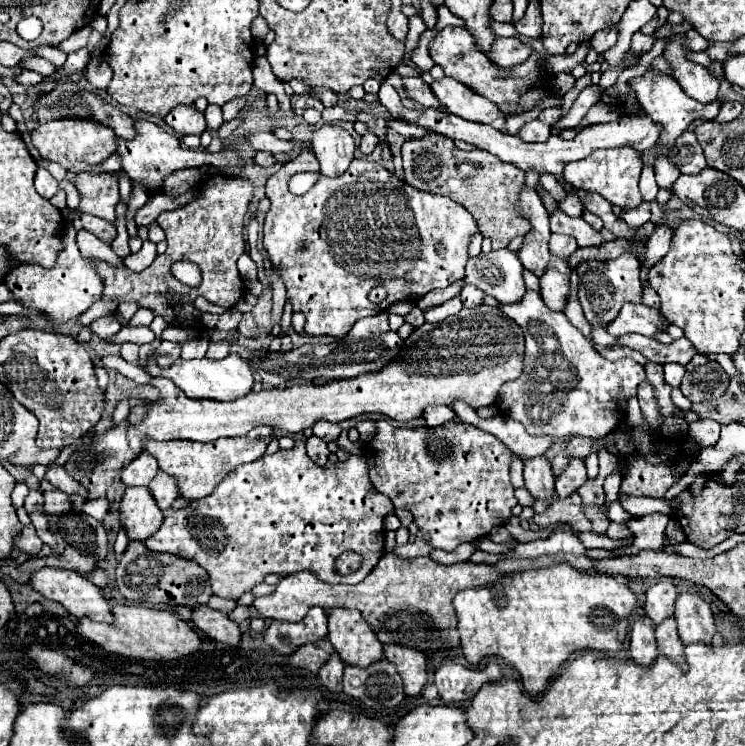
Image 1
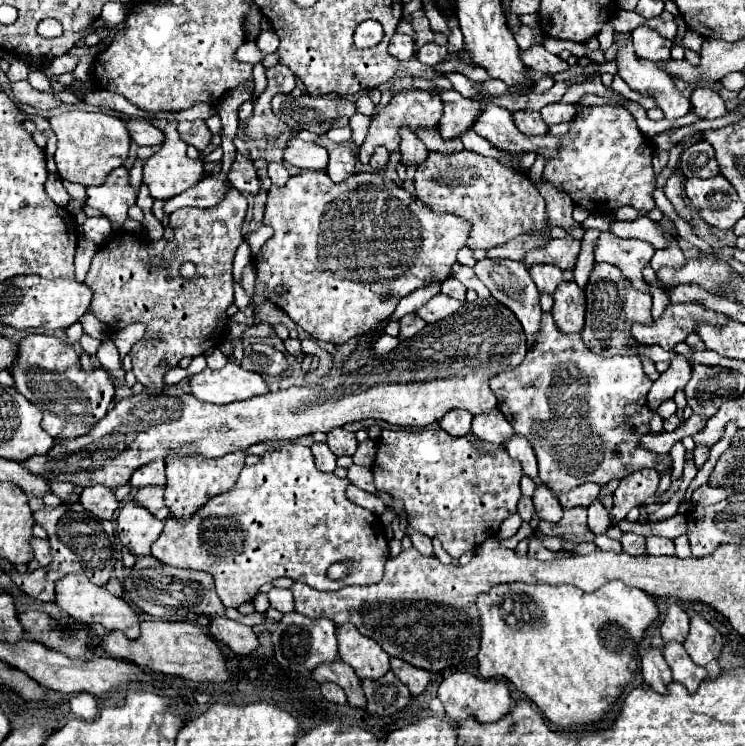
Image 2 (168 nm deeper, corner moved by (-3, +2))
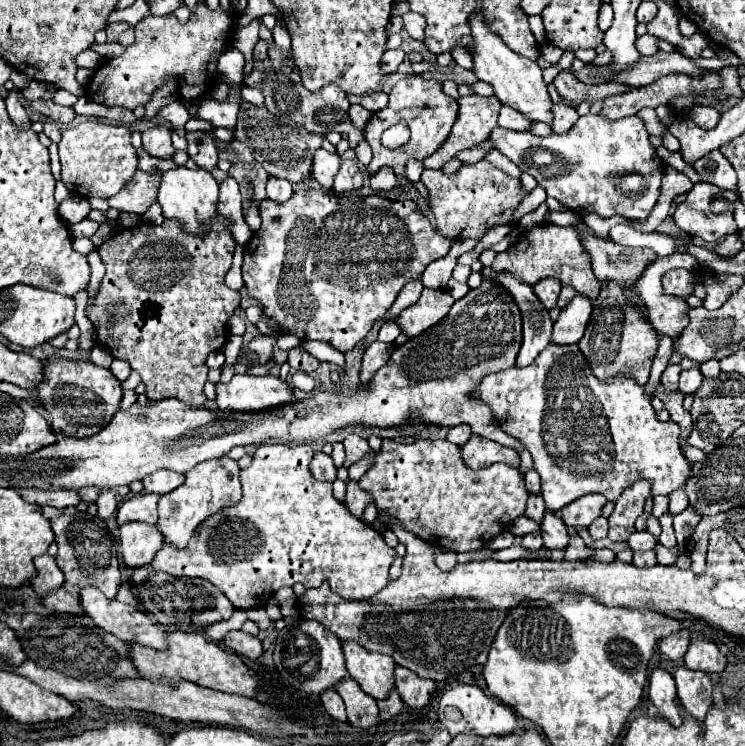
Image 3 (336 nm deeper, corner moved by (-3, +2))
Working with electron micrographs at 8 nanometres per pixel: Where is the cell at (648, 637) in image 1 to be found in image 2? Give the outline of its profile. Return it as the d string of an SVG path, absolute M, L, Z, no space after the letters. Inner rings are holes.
M646 647L640 655L642 661L642 675L644 681L658 693L666 693L666 685L672 681L672 673L668 663L662 657L662 651L658 647Z

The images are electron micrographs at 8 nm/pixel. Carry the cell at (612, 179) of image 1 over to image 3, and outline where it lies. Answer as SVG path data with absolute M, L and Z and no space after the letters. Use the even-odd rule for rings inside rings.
M584 115L564 135L536 137L496 127L490 141L524 173L530 173L540 187L570 211L580 215L596 213L600 217L620 215L624 219L644 223L660 197L664 161L648 141L648 131L640 117L620 121L604 121L600 115ZM540 151L550 155L550 161L540 165Z

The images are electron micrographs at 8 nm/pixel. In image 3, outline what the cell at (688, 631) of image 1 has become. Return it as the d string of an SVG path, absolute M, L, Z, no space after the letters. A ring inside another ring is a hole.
M692 641L688 653L684 655L684 665L692 671L720 673L726 669L726 657L710 641Z

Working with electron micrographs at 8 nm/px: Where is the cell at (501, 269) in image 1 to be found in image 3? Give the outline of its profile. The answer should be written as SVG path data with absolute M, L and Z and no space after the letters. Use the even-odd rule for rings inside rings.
M484 267L482 277L498 279L498 283L504 289L508 289L512 297L516 299L522 311L522 323L524 323L524 341L516 357L516 367L532 365L534 359L550 345L552 321L548 311L540 305L538 297L532 293L532 287L518 283L510 273L494 273L490 267Z

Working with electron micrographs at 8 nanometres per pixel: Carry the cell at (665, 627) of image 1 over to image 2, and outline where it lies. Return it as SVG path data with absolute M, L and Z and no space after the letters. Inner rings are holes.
M670 641L664 645L664 659L672 669L674 681L680 681L682 685L686 685L690 693L694 693L700 681L704 681L704 677L708 675L704 667L692 663L692 659L688 657L688 653L678 641Z

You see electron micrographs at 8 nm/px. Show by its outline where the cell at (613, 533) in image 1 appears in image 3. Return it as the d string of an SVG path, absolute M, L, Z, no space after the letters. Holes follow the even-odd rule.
M638 551L638 553L634 553L634 565L636 567L652 567L652 565L656 565L656 553L654 551Z

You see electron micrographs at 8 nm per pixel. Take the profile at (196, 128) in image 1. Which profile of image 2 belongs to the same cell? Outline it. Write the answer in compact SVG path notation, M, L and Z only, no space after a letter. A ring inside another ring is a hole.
M202 119L178 121L178 133L188 145L194 145L198 151L204 151L206 145L210 143L210 137L212 137L210 129L206 127L206 123Z

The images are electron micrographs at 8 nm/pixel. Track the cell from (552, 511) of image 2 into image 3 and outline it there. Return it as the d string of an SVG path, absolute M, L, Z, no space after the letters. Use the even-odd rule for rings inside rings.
M546 511L544 521L542 521L542 539L544 539L544 547L550 551L564 551L568 547L568 529L564 525L564 521L560 521L558 513Z

